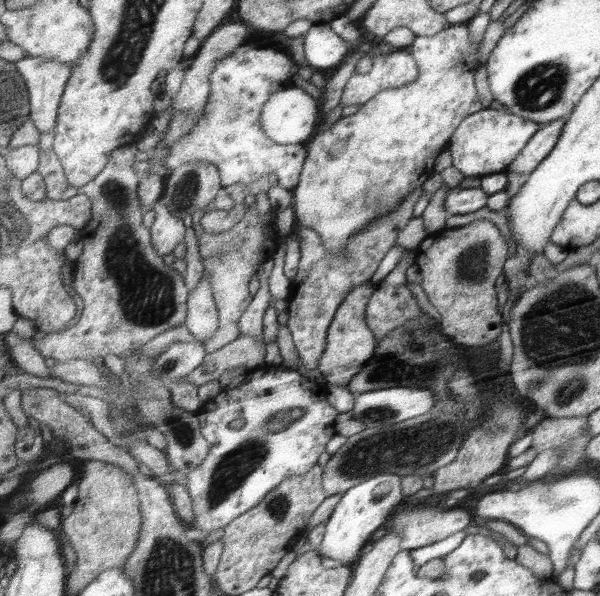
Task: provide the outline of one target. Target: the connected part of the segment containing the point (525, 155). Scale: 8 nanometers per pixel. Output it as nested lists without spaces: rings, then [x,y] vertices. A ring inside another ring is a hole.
[[[567,116],[553,120],[551,124],[541,124],[539,130],[529,138],[529,142],[525,144],[525,148],[517,154],[517,158],[505,168],[505,174],[509,172],[517,172],[517,174],[531,174],[537,164],[541,164],[543,158],[547,158],[547,154],[553,150],[553,146],[557,144],[563,124],[567,122]]]

